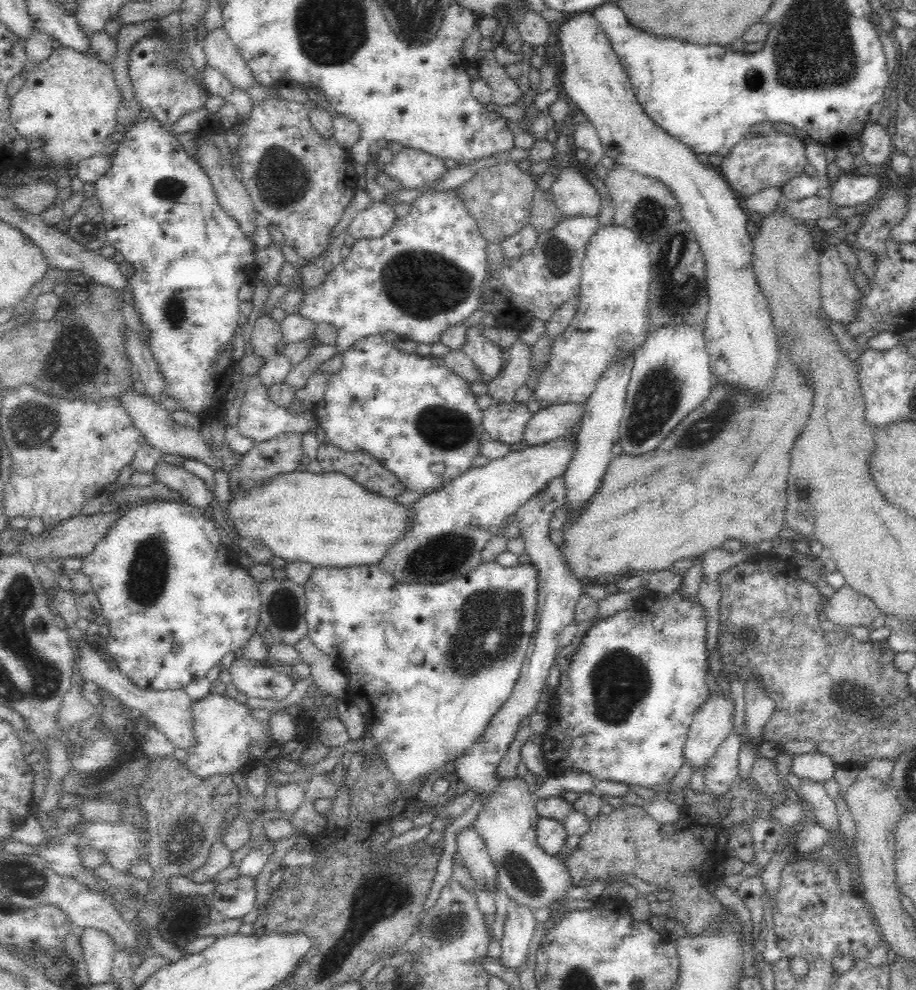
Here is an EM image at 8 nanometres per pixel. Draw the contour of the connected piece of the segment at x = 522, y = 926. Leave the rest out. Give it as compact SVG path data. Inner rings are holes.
M511 904L509 911L506 913L504 922L504 938L501 939L501 956L498 961L506 968L515 969L524 964L528 954L528 945L533 938L534 930L537 926L537 920L534 918L534 908Z

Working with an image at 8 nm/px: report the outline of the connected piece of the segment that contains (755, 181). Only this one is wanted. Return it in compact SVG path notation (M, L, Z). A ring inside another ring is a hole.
M776 131L766 136L751 132L732 146L718 170L741 199L748 197L749 200L765 188L784 187L792 178L804 173L807 163L803 139Z

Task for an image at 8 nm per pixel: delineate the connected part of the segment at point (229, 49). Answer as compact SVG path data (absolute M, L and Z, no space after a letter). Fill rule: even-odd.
M222 26L214 28L204 39L203 52L208 66L219 70L232 86L247 91L254 85L254 75Z

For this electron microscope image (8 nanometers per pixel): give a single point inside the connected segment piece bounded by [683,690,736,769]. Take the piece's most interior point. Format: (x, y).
(714, 722)

